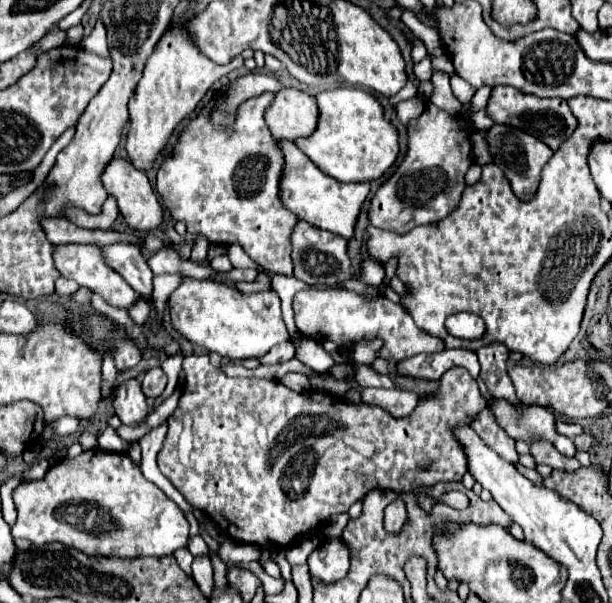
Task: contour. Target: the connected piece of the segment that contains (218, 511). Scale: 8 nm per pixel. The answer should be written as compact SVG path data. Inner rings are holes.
M186 355L182 371L186 373L184 391L174 415L168 419L170 429L158 453L158 467L186 501L206 513L226 537L258 547L262 551L260 563L270 561L270 551L294 543L300 535L320 527L330 515L348 511L352 503L374 487L412 491L414 487L430 483L460 481L466 473L466 457L458 441L450 435L450 425L470 423L470 415L486 407L476 379L464 367L452 367L442 375L438 387L442 407L426 403L426 407L416 407L414 413L404 419L394 419L380 407L364 403L350 405L320 389L296 393L280 381L232 379L214 367L208 355ZM188 421L194 445L188 461L182 461L178 439Z

